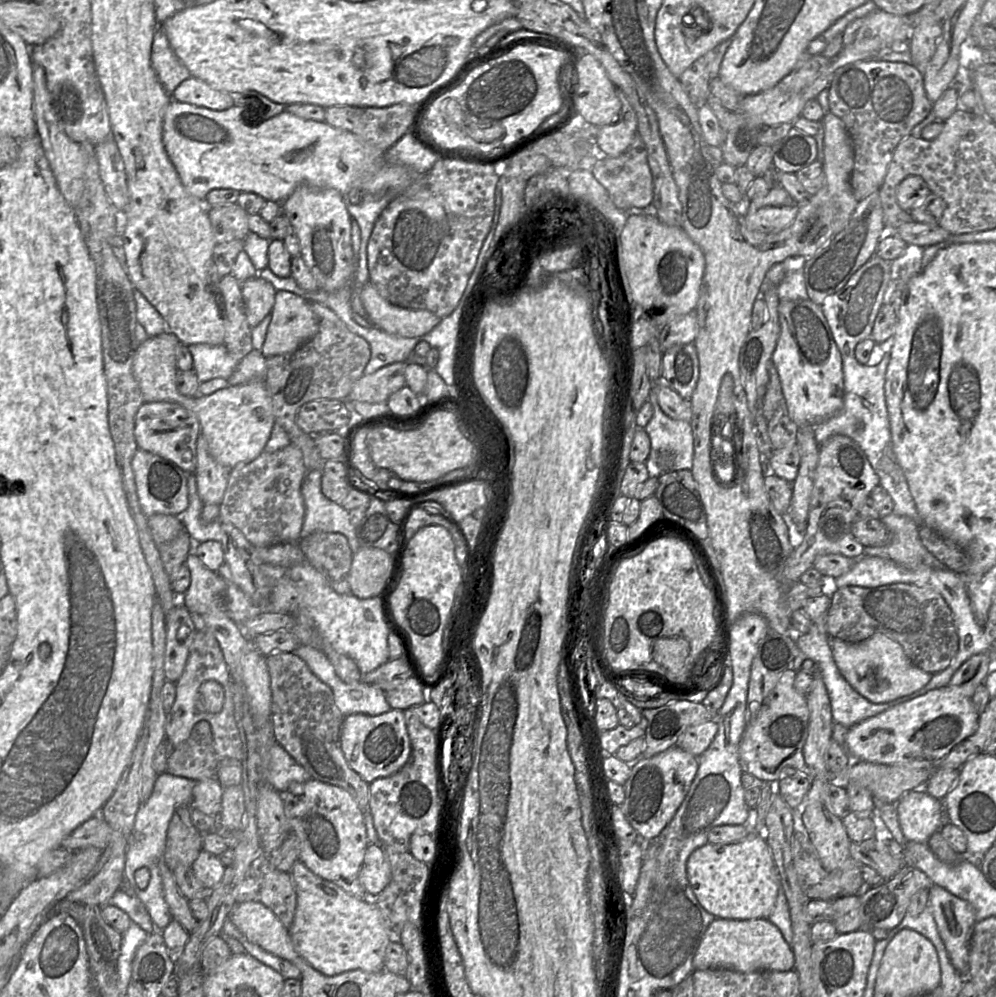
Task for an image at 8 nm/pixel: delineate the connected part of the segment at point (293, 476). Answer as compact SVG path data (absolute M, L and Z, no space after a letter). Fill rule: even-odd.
M291 443L277 452L263 451L254 460L238 464L231 469L218 520L235 526L255 547L299 542L305 517L301 486L306 474L302 452Z

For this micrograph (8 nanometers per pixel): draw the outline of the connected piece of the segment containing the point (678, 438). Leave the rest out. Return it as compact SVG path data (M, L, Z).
M654 384L648 402L653 407L653 416L644 430L651 442L649 463L652 469L659 467L659 453L668 452L673 455L671 471L691 470L693 464L693 432L689 422L674 420L660 408Z

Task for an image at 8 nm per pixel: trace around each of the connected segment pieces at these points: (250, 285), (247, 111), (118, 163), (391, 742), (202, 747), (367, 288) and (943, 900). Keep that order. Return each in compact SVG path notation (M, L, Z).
M256 275L241 284L241 292L247 320L252 329L272 312L277 290L269 281Z
M247 91L244 93L230 94L234 100L234 105L243 107L243 118L249 124L258 124L266 121L286 108L286 105L271 101L266 96L255 92Z
M114 138L96 145L95 153L100 177L110 201L117 210L125 211L130 201L127 175Z
M391 709L377 716L356 713L344 717L340 747L348 765L369 784L377 778L396 773L408 761L411 753L404 711Z
M201 721L193 727L187 740L172 748L166 772L197 782L215 779L218 767L211 726L207 721Z
M371 282L361 288L360 298L371 324L389 334L419 337L430 332L442 319L428 310L407 309L390 303Z
M938 885L929 889L928 905L951 964L966 979L970 940L977 923L972 905Z

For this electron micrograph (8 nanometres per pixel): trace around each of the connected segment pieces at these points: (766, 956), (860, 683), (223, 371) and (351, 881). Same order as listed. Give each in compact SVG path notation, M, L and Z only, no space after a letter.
M716 918L707 928L693 959L693 968L727 968L738 972L789 971L795 957L779 928L768 920Z
M875 633L858 643L830 637L830 647L842 676L859 694L872 703L887 703L912 694L923 688L933 676L912 664L902 646L882 633Z
M198 343L188 345L188 349L193 358L193 369L200 383L214 378L227 380L239 363L223 344Z
M313 778L303 783L291 783L287 790L279 792L284 812L293 831L300 841L299 860L319 877L334 882L350 895L363 898L365 893L358 875L368 846L366 826L362 810L345 789L317 781Z

